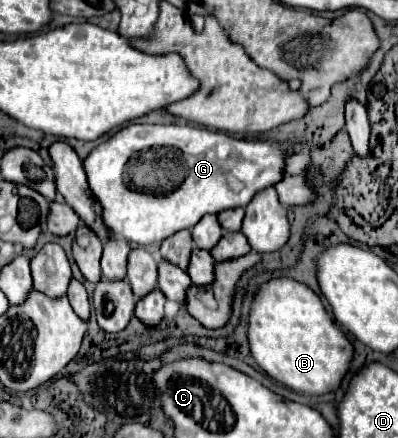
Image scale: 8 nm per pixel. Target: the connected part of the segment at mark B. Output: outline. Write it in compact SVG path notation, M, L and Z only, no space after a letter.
M277 278L259 288L249 320L249 344L253 358L271 378L309 396L337 390L355 354L355 346L337 328L319 296L291 278Z

